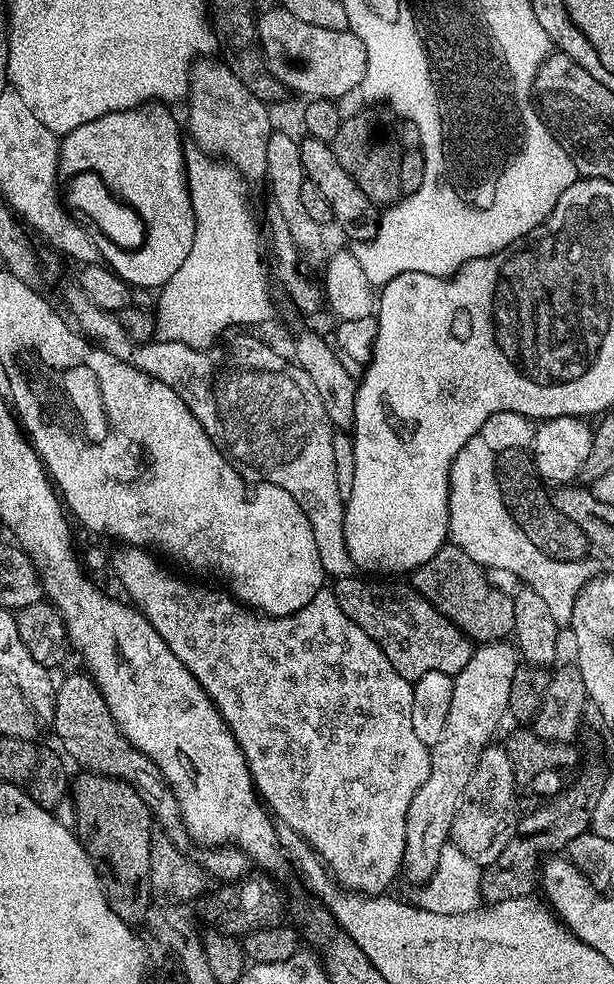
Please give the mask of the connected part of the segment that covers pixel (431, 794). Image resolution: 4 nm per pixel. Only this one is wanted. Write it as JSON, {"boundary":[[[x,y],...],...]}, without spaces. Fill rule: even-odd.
{"boundary":[[[484,642],[473,651],[470,662],[462,671],[457,672],[452,681],[452,697],[450,698],[450,714],[446,714],[446,730],[442,730],[442,738],[431,745],[432,761],[430,762],[430,774],[426,774],[426,782],[416,791],[410,802],[410,810],[406,814],[406,846],[404,847],[403,875],[409,876],[416,886],[428,880],[434,874],[438,866],[438,858],[442,856],[442,850],[449,843],[452,835],[452,823],[454,814],[458,810],[459,799],[466,787],[466,782],[474,773],[478,765],[479,756],[484,748],[493,743],[496,727],[500,719],[505,718],[509,711],[510,686],[518,667],[518,652],[508,642]]]}

